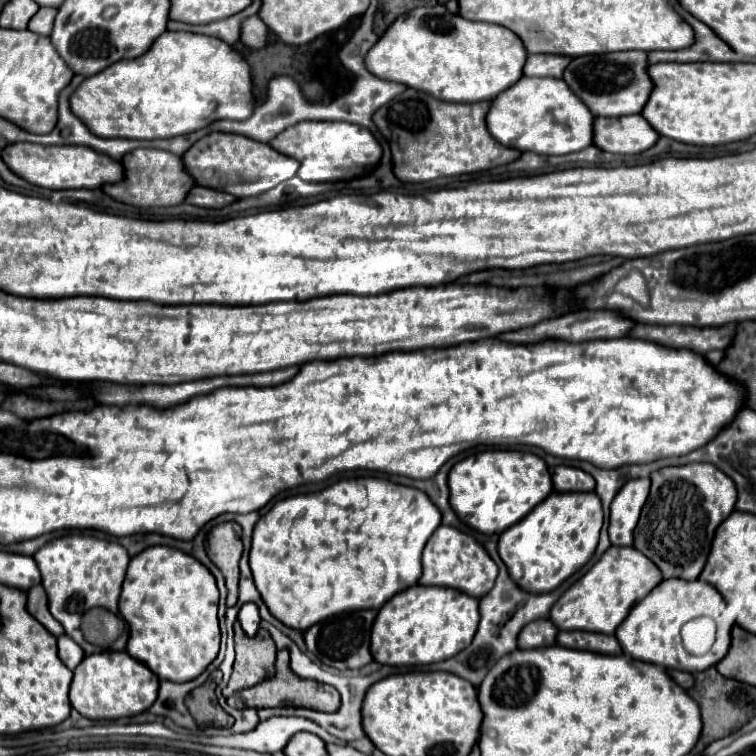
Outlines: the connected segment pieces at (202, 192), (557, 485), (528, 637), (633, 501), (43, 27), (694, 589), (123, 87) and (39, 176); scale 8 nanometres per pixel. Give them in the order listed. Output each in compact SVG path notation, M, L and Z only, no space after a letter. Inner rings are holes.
M192 187L188 197L186 197L186 203L188 205L196 205L196 207L206 207L206 209L220 209L220 207L226 207L234 201L232 195L228 193L222 193L222 191L212 191L212 189L202 189L202 187Z
M558 465L550 469L554 491L594 491L594 481L588 473L576 467Z
M538 619L528 623L518 637L520 649L534 649L534 647L550 647L556 643L556 625L550 619Z
M630 479L620 493L616 493L610 505L610 527L608 535L612 545L628 547L632 545L632 533L638 523L642 505L646 503L650 491L650 479Z
M40 7L38 13L30 19L28 29L34 31L34 33L38 33L38 35L50 35L54 17L56 17L56 9L54 7Z
M666 579L660 585L656 585L656 589L652 589L630 611L626 621L622 621L622 625L616 629L616 639L620 641L626 657L632 657L638 661L648 661L648 663L670 667L670 669L684 669L688 673L696 673L696 671L704 671L724 659L724 655L728 653L728 647L730 647L732 625L734 625L734 619L726 613L724 599L712 585L698 581L698 579L696 581L676 581L676 579L668 581ZM702 615L712 617L716 621L718 633L716 633L716 643L714 643L712 653L696 657L684 649L680 629L684 623L688 623L696 617L702 617Z
M166 31L138 59L122 59L84 79L70 97L70 109L98 137L166 139L206 127L216 119L246 119L252 113L252 83L248 63L224 41L186 31Z
M12 143L2 149L2 161L16 173L18 177L26 179L32 185L48 187L51 190L64 189L98 189L104 183L116 183L122 177L120 161L98 153L90 147L60 147L60 145L36 145L36 143Z

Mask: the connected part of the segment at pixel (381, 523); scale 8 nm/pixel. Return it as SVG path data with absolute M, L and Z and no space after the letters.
M378 477L344 479L318 493L280 499L260 517L252 535L250 569L256 589L278 621L300 631L348 609L380 609L390 597L418 583L422 549L440 519L442 513L424 491Z

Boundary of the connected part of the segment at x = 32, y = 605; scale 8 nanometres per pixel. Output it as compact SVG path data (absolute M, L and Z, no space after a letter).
M34 585L28 591L28 613L32 613L32 617L36 617L54 637L60 637L64 633L64 627L52 617L48 609L48 597L42 585Z

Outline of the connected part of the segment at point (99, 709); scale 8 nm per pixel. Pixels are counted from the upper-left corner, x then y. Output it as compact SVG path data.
M100 651L86 655L74 669L70 685L72 707L88 719L120 719L150 709L158 693L158 677L126 651Z

